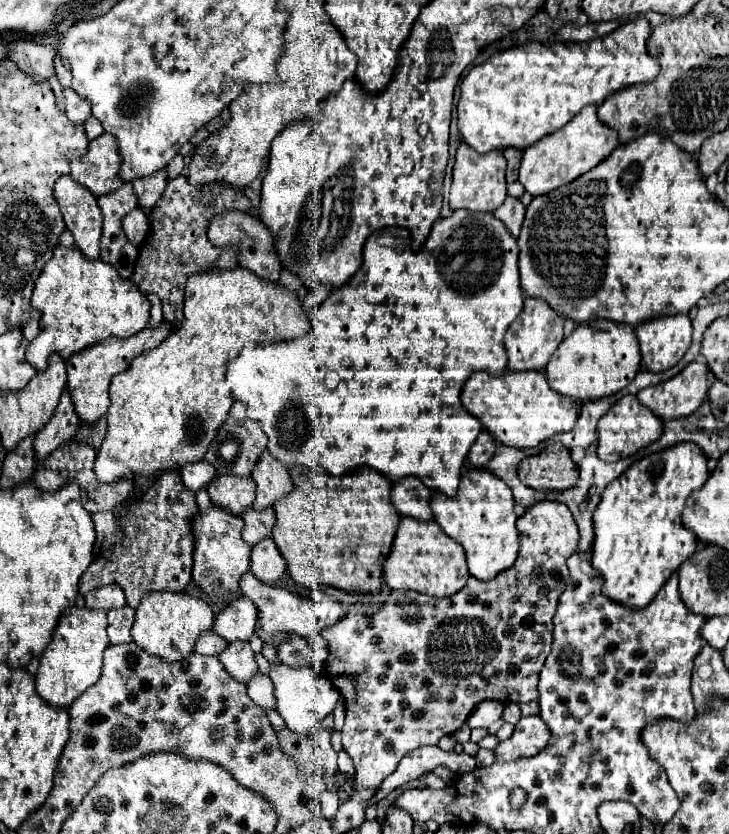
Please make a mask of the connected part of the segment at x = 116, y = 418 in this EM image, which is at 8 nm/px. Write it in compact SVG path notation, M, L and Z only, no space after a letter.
M208 270L188 278L182 324L160 346L136 356L128 370L116 374L110 382L112 404L106 414L108 432L94 464L98 482L112 484L120 478L136 476L134 497L143 498L162 472L180 470L188 462L202 460L218 428L226 422L232 404L238 401L232 398L228 386L228 364L238 358L240 352L300 338L308 328L310 318L302 310L296 294L284 290L280 284L256 278L250 270Z

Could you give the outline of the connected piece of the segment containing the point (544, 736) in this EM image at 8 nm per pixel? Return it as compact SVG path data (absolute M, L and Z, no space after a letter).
M540 716L520 718L520 722L516 724L516 730L512 734L512 738L500 742L494 748L496 760L512 762L516 758L534 756L534 754L538 754L548 744L548 736L550 736L550 730L542 722Z

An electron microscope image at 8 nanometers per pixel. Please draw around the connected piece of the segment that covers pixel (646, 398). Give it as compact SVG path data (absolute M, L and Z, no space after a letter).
M692 362L668 382L640 390L638 400L662 420L690 416L708 398L710 382L706 374L704 362Z

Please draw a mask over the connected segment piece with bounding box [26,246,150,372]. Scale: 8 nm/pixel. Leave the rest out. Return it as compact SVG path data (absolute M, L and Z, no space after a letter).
M56 246L52 260L44 266L40 278L36 280L34 294L30 300L30 306L40 312L40 334L26 350L26 360L38 370L46 370L48 358L52 354L58 354L62 360L68 360L72 354L78 354L80 350L94 346L106 338L128 338L148 326L150 320L150 302L148 298L138 290L136 284L130 280L120 278L116 270L100 260L88 260L78 248L66 248Z

